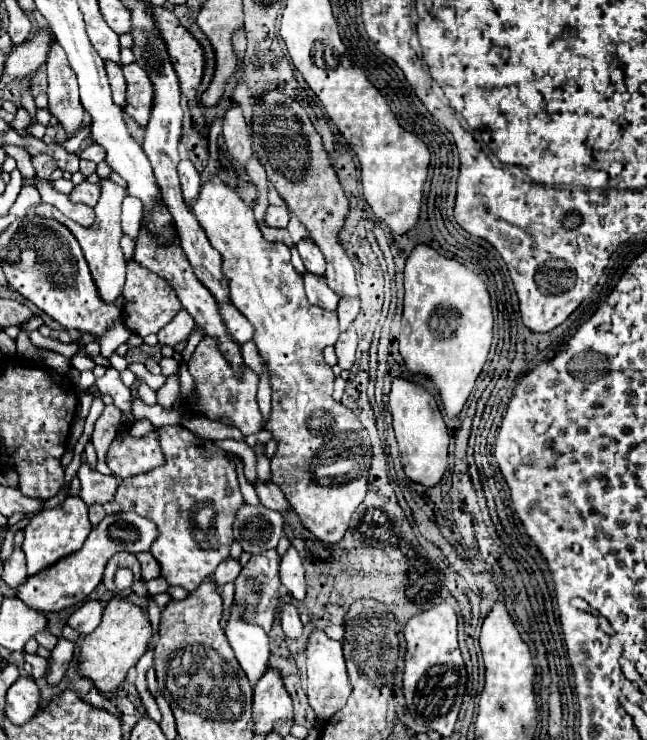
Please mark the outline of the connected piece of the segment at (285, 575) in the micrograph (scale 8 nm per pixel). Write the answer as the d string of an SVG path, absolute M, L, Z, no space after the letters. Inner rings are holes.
M291 546L285 556L281 558L281 568L279 568L279 576L283 586L289 590L289 594L297 600L305 598L305 570L303 570L303 562L299 552Z

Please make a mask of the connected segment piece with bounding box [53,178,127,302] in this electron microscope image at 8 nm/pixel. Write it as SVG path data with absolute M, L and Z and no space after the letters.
M101 178L99 184L101 184L101 196L99 196L99 202L95 206L97 218L89 228L83 228L79 224L71 222L59 210L53 210L53 218L67 224L69 230L75 234L75 238L79 240L79 244L83 248L85 260L87 260L87 264L93 272L93 280L97 280L97 290L101 292L101 296L105 296L105 300L115 302L121 296L121 290L123 290L123 284L125 284L125 256L121 252L119 240L123 236L123 230L121 230L121 202L127 196L127 190L121 188L119 184L115 184L111 178Z

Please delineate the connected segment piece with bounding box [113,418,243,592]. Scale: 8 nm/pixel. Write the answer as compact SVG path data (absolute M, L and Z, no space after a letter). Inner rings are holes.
M147 418L137 420L131 426L133 438L145 438L147 434L155 432L159 436L159 446L163 450L165 462L159 468L153 468L151 472L137 474L133 478L125 478L117 488L117 498L121 512L137 512L143 518L149 518L157 524L157 538L151 544L151 554L157 558L161 566L161 576L171 586L183 586L185 590L193 592L207 576L211 576L221 560L229 556L229 548L233 544L233 522L237 516L237 510L243 506L243 494L239 490L237 482L237 464L241 462L239 456L231 456L229 452L217 448L213 442L205 442L205 438L197 436L195 432L183 428L183 426L163 426L155 428Z

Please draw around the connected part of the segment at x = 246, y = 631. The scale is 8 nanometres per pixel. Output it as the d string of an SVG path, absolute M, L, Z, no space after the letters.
M231 606L231 618L225 628L227 640L235 652L235 658L249 682L255 686L267 672L269 660L269 638L255 624L245 624L241 618L241 608Z

